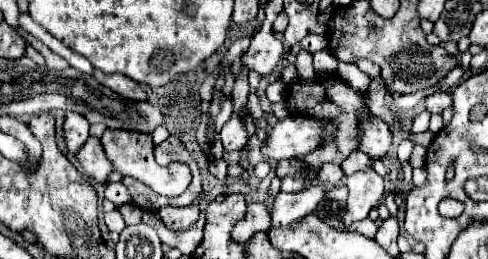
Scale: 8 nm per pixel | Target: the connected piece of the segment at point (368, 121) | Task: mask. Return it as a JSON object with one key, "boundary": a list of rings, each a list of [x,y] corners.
{"boundary":[[[363,111],[359,115],[359,119],[361,119],[361,131],[363,131],[363,135],[359,139],[359,151],[367,153],[369,157],[383,159],[393,141],[389,125],[367,111]]]}

